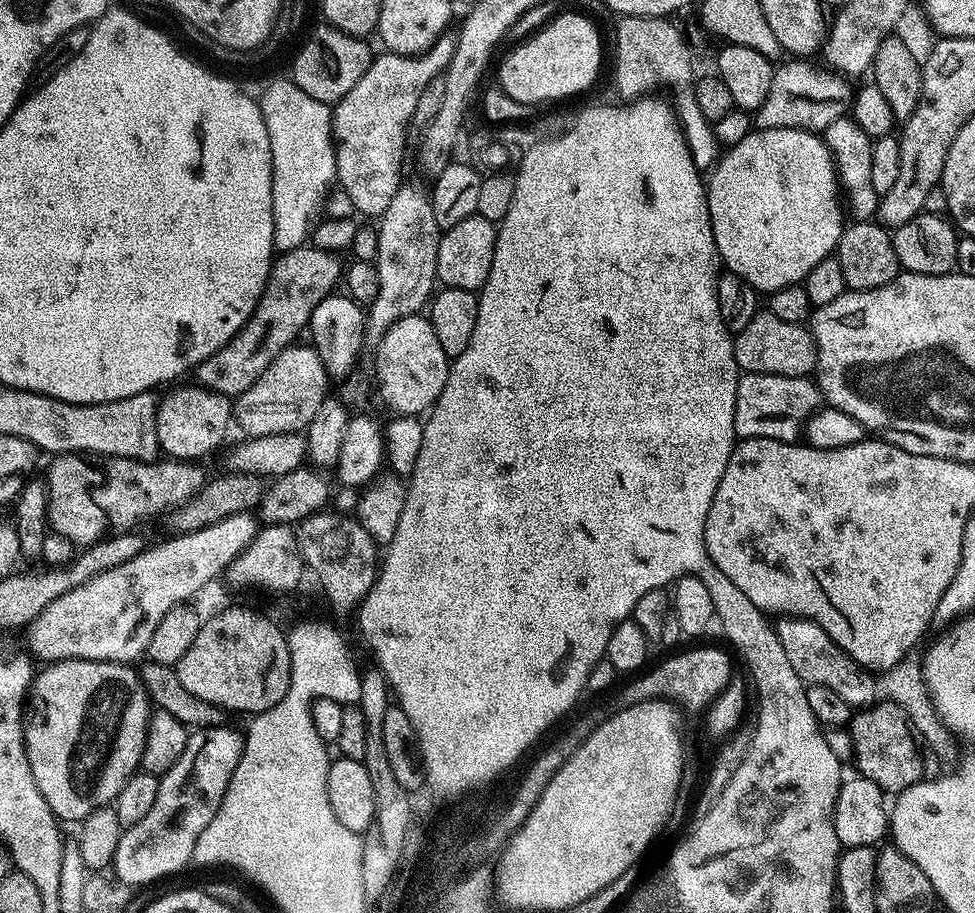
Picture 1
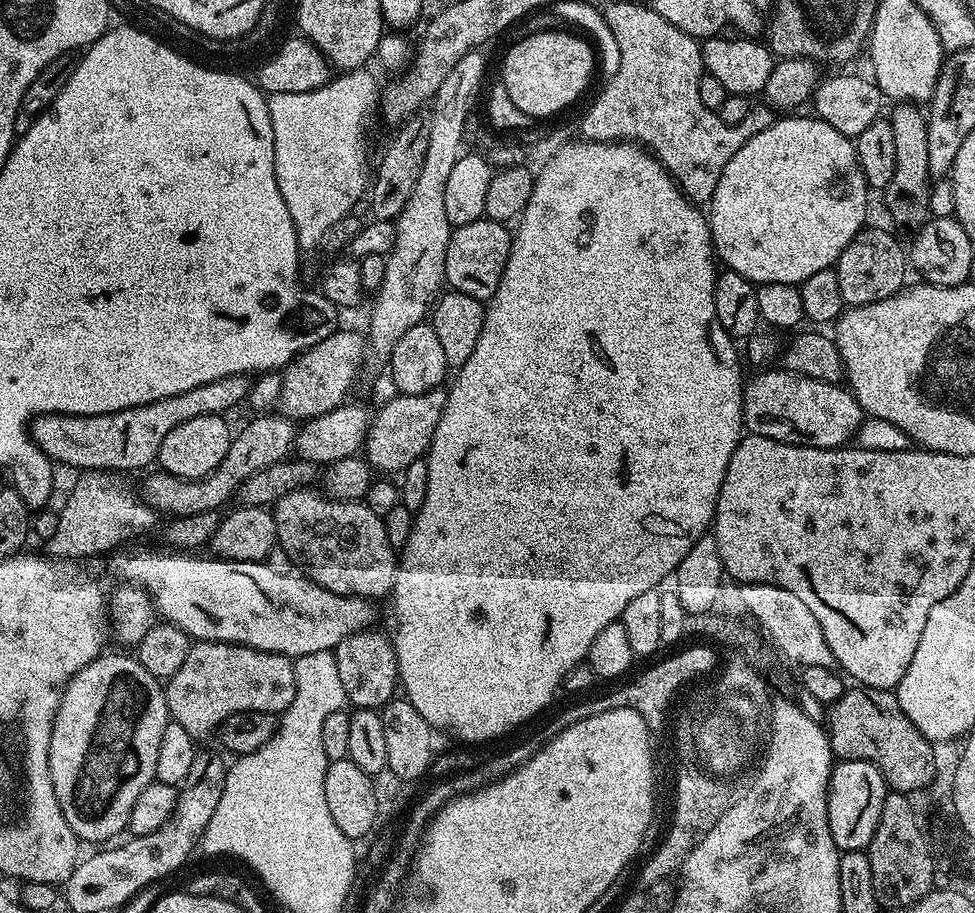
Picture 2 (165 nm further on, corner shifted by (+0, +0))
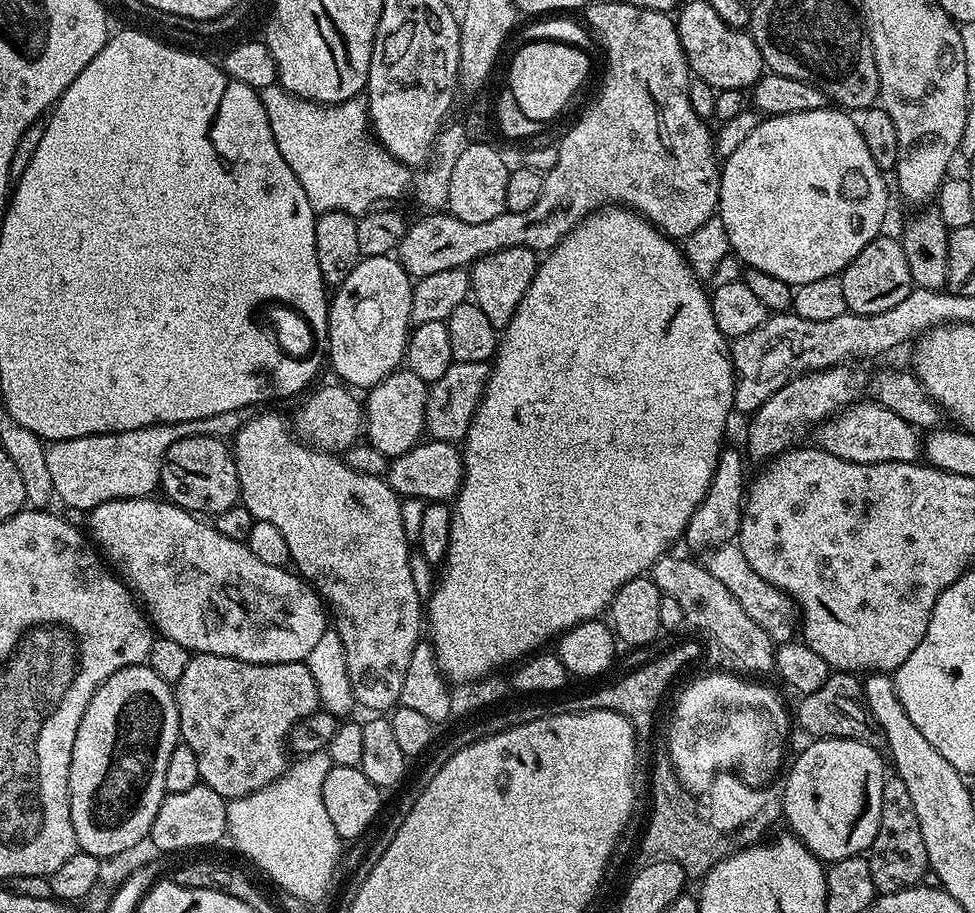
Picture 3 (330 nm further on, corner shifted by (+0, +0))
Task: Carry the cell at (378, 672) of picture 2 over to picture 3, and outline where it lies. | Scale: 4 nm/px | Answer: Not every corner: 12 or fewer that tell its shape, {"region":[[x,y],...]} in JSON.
{"region":[[268,411],[239,503],[278,526],[357,705],[400,704],[426,616],[401,497]]}

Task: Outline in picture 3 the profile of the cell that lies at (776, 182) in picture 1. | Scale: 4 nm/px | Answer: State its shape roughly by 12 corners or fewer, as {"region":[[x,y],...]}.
{"region":[[836,106],[761,119],[720,170],[741,265],[839,276],[888,216]]}

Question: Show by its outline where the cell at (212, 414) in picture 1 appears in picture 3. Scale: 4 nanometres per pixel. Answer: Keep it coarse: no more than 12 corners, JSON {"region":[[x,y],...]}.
{"region":[[191,436],[166,450],[163,495],[193,514],[240,499],[233,449]]}

